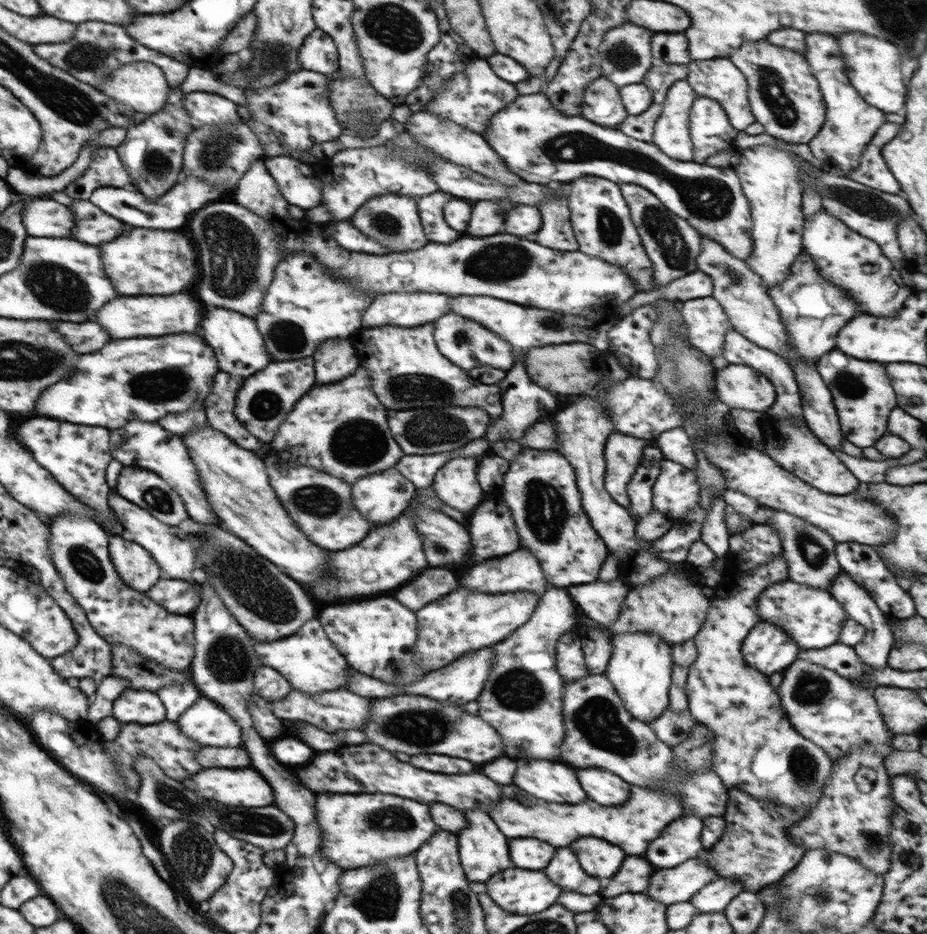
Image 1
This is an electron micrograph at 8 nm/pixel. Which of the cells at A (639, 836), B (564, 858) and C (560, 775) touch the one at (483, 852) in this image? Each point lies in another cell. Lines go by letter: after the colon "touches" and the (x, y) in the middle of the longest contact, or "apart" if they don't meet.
A: touches (498, 827)
B: apart
C: apart

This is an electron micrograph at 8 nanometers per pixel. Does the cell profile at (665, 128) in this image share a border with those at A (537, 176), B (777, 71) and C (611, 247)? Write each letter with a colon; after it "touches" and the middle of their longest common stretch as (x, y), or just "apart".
A: touches (668, 155)
B: apart
C: apart

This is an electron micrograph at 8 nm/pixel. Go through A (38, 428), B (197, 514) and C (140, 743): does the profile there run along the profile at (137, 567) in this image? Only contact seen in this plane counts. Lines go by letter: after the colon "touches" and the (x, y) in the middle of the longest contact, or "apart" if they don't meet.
A: touches (117, 535)
B: apart
C: apart

